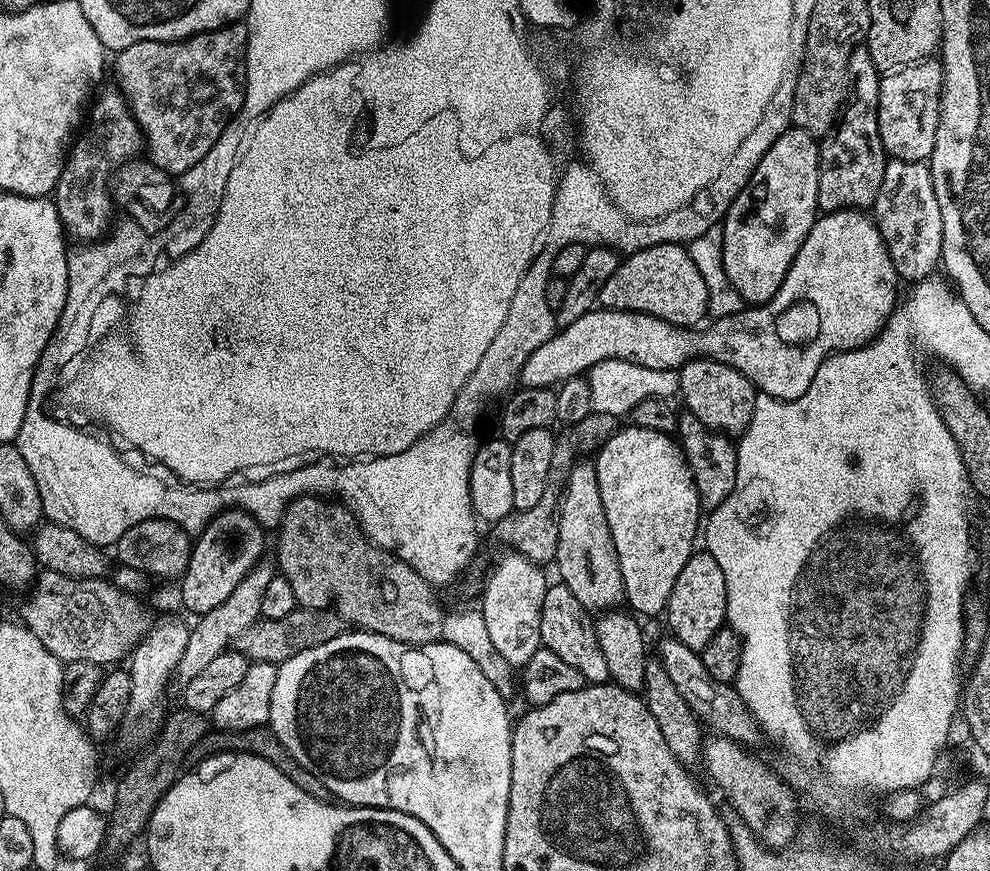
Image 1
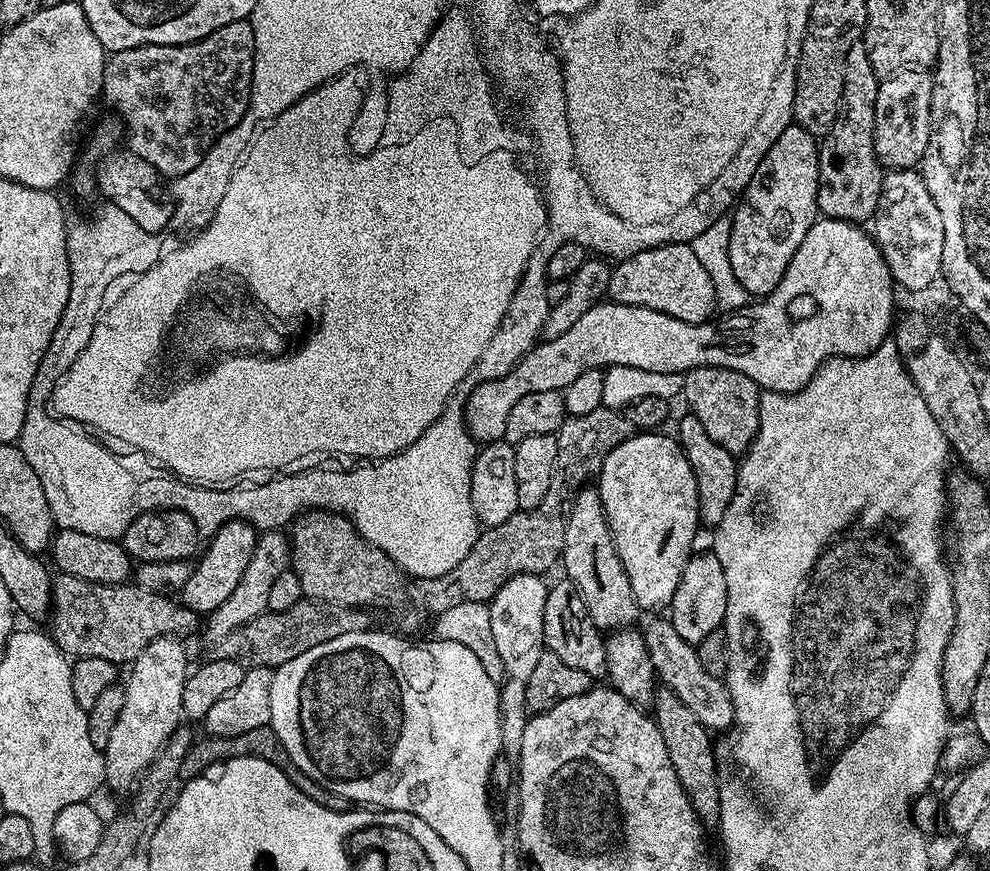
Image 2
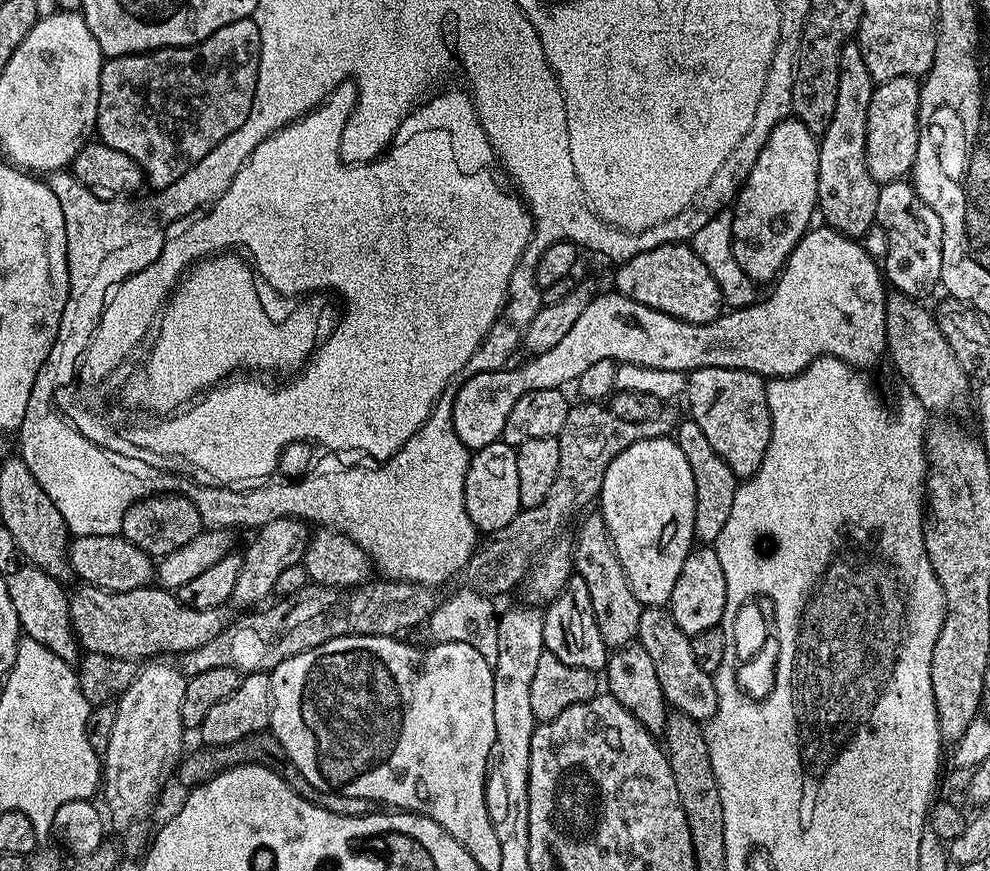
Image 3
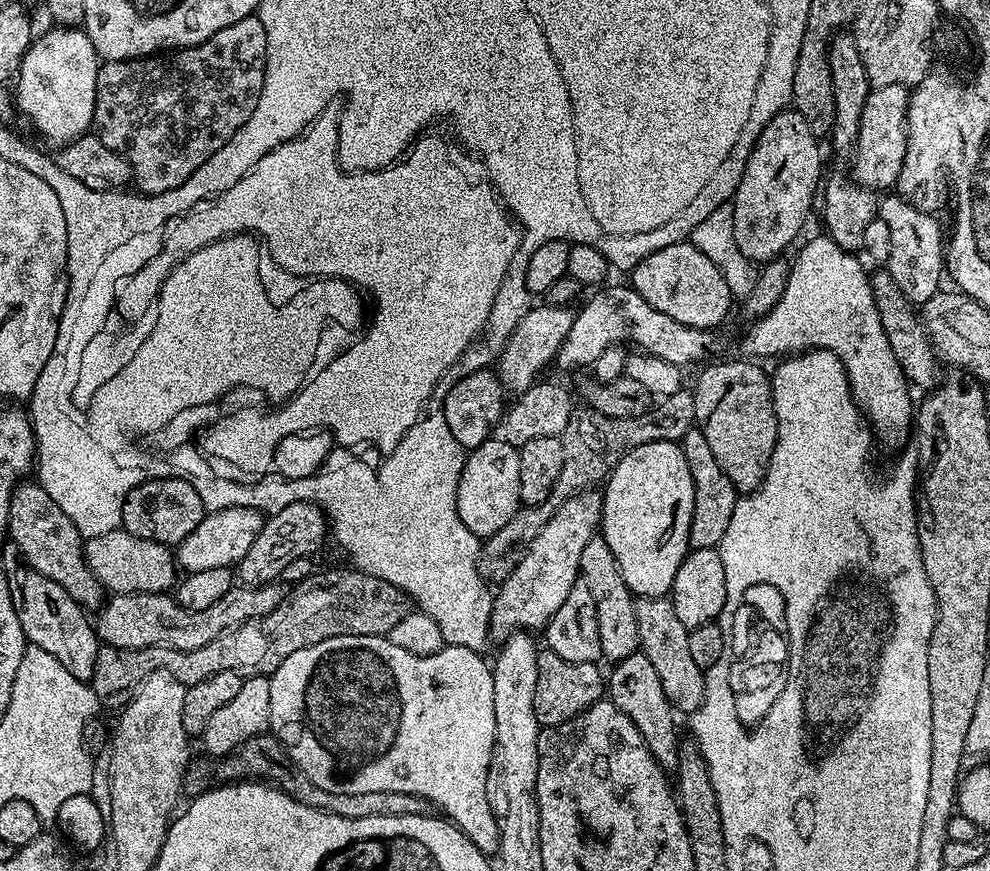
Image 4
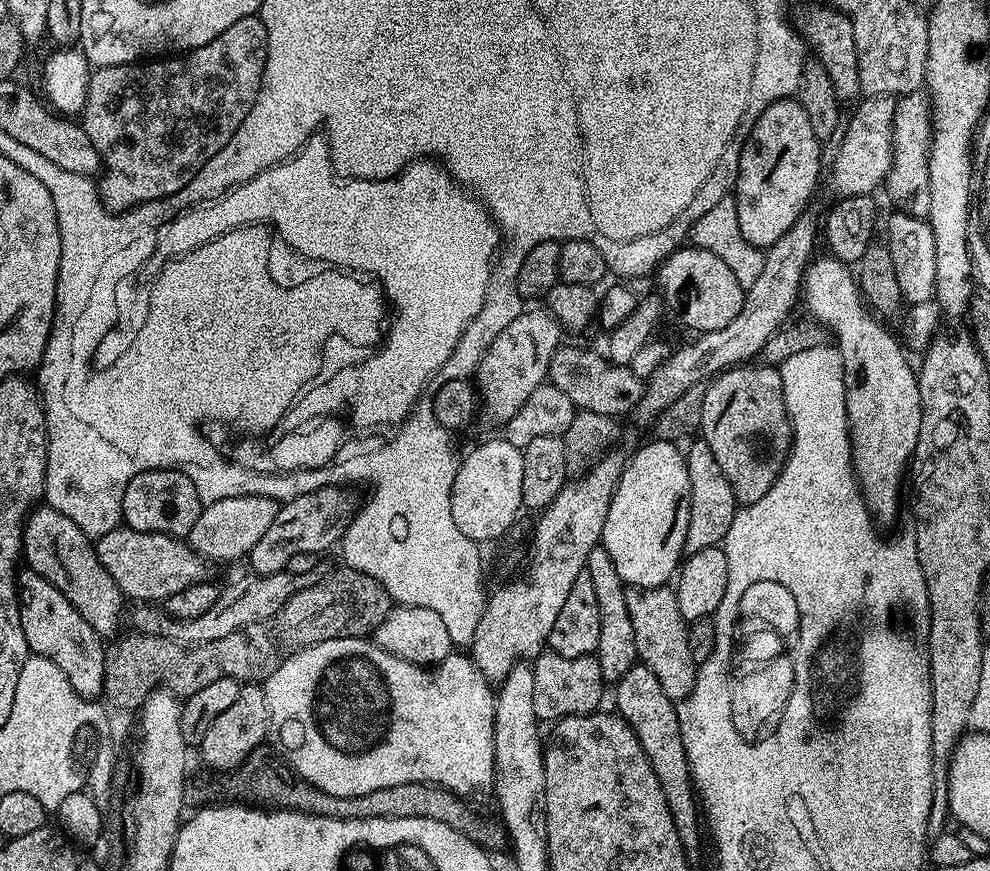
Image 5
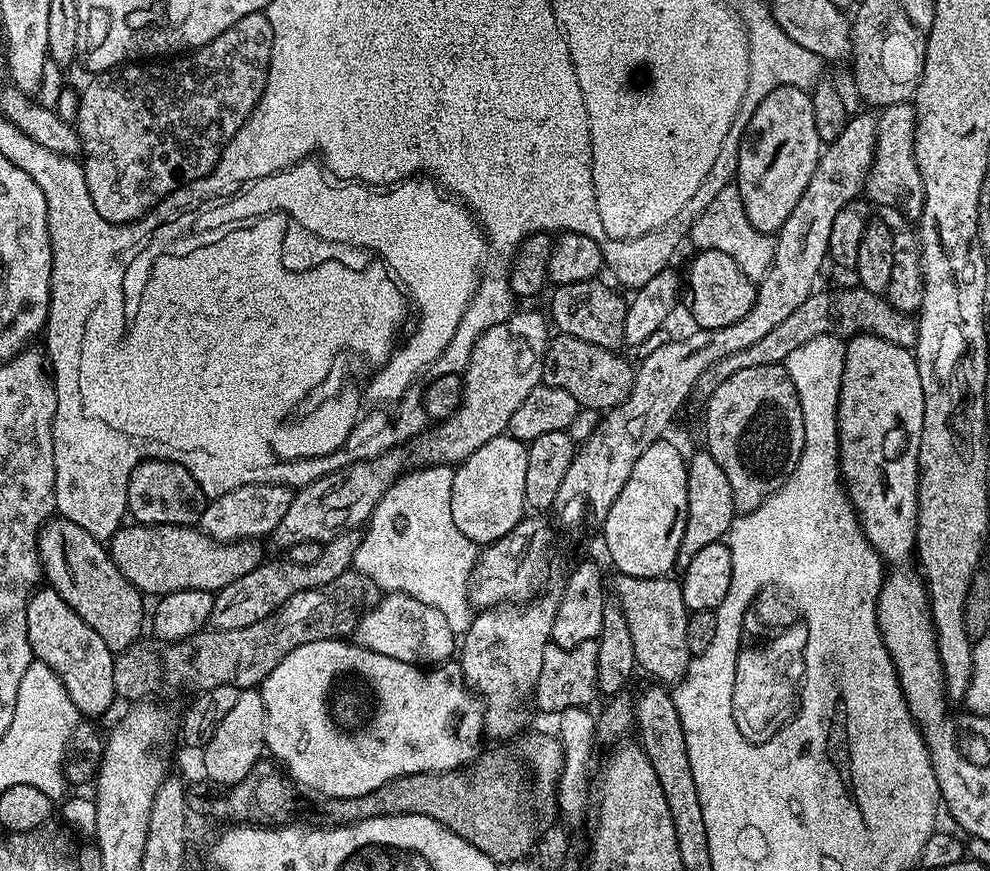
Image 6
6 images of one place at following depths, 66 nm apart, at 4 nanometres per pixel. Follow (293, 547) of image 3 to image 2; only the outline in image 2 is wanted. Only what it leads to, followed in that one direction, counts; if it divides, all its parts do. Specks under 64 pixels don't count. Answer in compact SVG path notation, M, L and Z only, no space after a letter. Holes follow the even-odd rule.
M280 530L263 533L257 539L254 554L250 558L250 566L246 566L238 586L234 586L234 594L230 594L230 598L226 598L226 602L222 602L222 606L218 606L218 610L207 613L208 636L212 642L225 640L234 630L238 630L244 624L249 624L251 620L268 611L266 594L270 594L270 586L273 584L274 578L278 578L278 574L282 574L289 564L289 537Z

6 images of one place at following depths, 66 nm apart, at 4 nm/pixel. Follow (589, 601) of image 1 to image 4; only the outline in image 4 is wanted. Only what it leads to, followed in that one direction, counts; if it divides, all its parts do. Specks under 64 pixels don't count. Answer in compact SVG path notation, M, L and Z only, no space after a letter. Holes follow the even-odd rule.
M597 534L594 538L590 538L590 542L586 542L586 550L582 550L580 574L586 578L586 586L590 586L590 594L594 597L594 610L598 610L598 638L602 642L601 657L605 661L608 659L608 662L630 658L630 654L634 654L640 646L636 600L622 578L622 570L618 570L614 550L610 550L603 535Z

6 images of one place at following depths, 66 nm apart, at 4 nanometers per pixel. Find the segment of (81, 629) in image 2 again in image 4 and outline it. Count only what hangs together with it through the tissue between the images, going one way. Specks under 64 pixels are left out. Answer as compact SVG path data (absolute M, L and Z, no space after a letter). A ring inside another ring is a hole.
M283 583L233 586L214 606L206 610L186 610L171 595L162 592L135 592L129 596L112 594L95 613L94 629L101 645L110 648L173 648L198 650L206 642L214 642L224 632L242 626L254 618L270 614L284 601L286 588Z

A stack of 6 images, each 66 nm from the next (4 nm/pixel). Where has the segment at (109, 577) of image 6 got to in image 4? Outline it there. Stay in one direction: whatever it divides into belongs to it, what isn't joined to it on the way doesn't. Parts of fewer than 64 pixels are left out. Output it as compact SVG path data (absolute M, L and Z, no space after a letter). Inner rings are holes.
M39 482L28 483L17 484L10 498L8 536L11 543L18 546L24 561L31 568L38 570L38 574L46 574L46 578L58 582L58 586L62 586L62 590L66 590L66 594L70 594L70 598L74 598L74 602L78 602L81 608L99 609L106 599L106 589L92 573L90 566L86 566L85 537L80 535L74 522L70 522L66 514L62 514L58 502L54 502L54 498L46 494Z

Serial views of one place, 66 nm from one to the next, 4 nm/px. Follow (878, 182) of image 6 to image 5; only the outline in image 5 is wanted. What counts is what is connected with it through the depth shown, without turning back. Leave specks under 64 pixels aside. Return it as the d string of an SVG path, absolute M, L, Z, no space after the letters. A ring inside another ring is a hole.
M923 91L911 92L896 101L892 123L892 168L884 180L888 196L899 211L920 216L928 203L928 145L932 139L930 101Z

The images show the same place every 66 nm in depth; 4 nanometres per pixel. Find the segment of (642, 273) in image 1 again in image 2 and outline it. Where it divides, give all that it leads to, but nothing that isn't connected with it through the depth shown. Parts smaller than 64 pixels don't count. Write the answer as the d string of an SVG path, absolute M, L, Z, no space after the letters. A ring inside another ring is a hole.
M691 243L666 244L644 248L641 253L619 261L612 269L607 299L617 304L658 310L682 322L702 324L716 308L716 286L695 257Z

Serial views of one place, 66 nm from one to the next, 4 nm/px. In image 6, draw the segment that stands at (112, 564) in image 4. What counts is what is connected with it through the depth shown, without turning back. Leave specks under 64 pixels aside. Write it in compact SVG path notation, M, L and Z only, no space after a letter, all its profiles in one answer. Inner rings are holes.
M135 522L129 523L127 526L122 526L117 532L111 533L110 551L112 553L112 561L114 566L118 566L118 570L134 587L140 591L145 597L159 598L166 594L174 594L178 590L206 590L213 594L220 592L226 586L230 586L230 582L238 582L238 578L242 578L242 574L250 574L259 564L265 563L266 555L264 556L263 543L257 542L255 539L236 540L232 543L216 543L211 537L207 536L196 526L185 526L183 524L138 524Z

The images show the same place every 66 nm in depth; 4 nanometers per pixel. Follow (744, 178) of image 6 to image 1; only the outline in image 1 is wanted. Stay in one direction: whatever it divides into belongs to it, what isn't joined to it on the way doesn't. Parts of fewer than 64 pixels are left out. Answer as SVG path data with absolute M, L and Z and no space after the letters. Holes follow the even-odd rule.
M792 126L782 133L777 141L765 152L757 164L748 184L724 215L724 246L722 256L726 266L729 285L738 290L745 305L761 306L772 300L782 286L806 234L818 218L818 186L820 185L820 144L817 137L806 130Z

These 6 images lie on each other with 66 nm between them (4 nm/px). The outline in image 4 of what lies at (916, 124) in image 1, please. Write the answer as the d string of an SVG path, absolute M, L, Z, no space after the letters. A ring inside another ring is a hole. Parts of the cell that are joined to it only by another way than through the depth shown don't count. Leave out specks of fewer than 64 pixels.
M905 85L878 86L869 91L866 106L862 106L862 122L858 122L858 142L851 157L850 175L862 188L891 189L898 174L902 174L902 162L908 145L908 97Z

